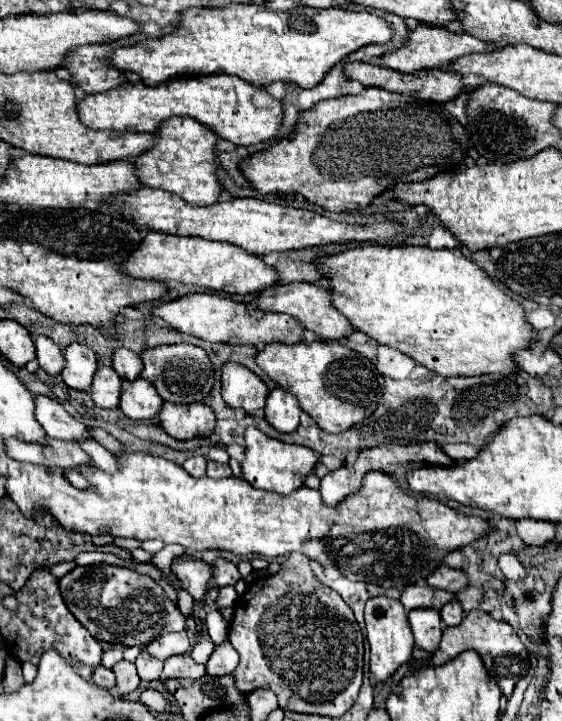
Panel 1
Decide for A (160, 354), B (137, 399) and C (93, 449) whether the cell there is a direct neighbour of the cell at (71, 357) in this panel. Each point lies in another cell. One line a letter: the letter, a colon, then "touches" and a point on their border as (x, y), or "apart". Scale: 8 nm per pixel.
A: apart
B: apart
C: apart

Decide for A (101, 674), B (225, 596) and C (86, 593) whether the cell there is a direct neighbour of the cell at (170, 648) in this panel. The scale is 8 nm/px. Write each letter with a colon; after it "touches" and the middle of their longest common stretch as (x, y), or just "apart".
A: apart
B: apart
C: touches (164, 634)

